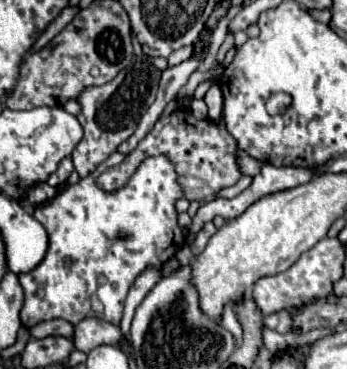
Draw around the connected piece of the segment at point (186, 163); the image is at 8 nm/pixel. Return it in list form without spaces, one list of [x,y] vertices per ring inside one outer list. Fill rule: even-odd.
[[[174,111],[170,117],[158,119],[152,131],[138,143],[138,147],[126,157],[126,161],[118,167],[104,171],[98,183],[100,187],[104,187],[104,191],[114,191],[116,187],[122,187],[130,179],[132,171],[136,171],[142,159],[150,155],[166,155],[174,165],[174,171],[178,175],[178,185],[182,187],[184,197],[188,201],[202,203],[202,201],[214,199],[220,187],[234,185],[242,177],[236,165],[236,149],[238,149],[238,143],[226,131],[224,123],[212,123],[208,119],[196,121],[190,111]]]

